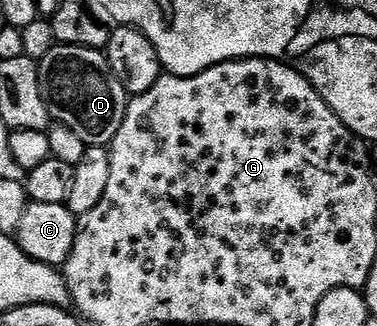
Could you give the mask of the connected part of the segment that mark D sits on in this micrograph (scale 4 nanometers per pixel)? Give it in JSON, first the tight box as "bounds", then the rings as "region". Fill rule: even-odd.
{"bounds":[37,45,130,147],"region":[[[54,45],[37,67],[43,100],[54,123],[71,128],[86,146],[108,147],[123,124],[130,95],[115,76],[108,57],[102,51],[86,46]]]}

